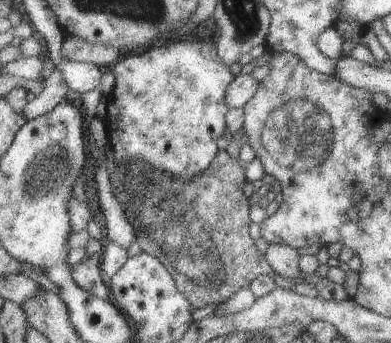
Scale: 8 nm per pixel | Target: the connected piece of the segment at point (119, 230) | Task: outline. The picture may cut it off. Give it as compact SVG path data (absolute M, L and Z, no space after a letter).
M100 161L95 173L95 182L97 183L98 200L105 218L106 241L112 241L123 249L127 249L137 239L136 232L128 221L121 203L113 197L108 177L104 161Z

